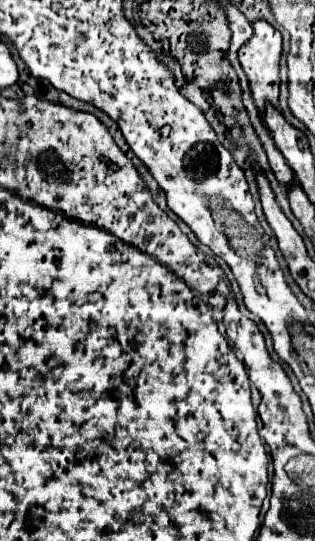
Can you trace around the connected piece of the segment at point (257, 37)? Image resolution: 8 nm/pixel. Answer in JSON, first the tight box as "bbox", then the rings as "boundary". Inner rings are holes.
{"bbox":[238,20,282,118],"boundary":[[[258,20],[254,22],[254,36],[238,50],[238,60],[242,64],[242,70],[248,76],[250,82],[250,92],[252,92],[252,100],[260,112],[260,118],[264,118],[266,106],[278,106],[278,62],[282,56],[282,36],[278,30],[274,30],[268,22]]]}

